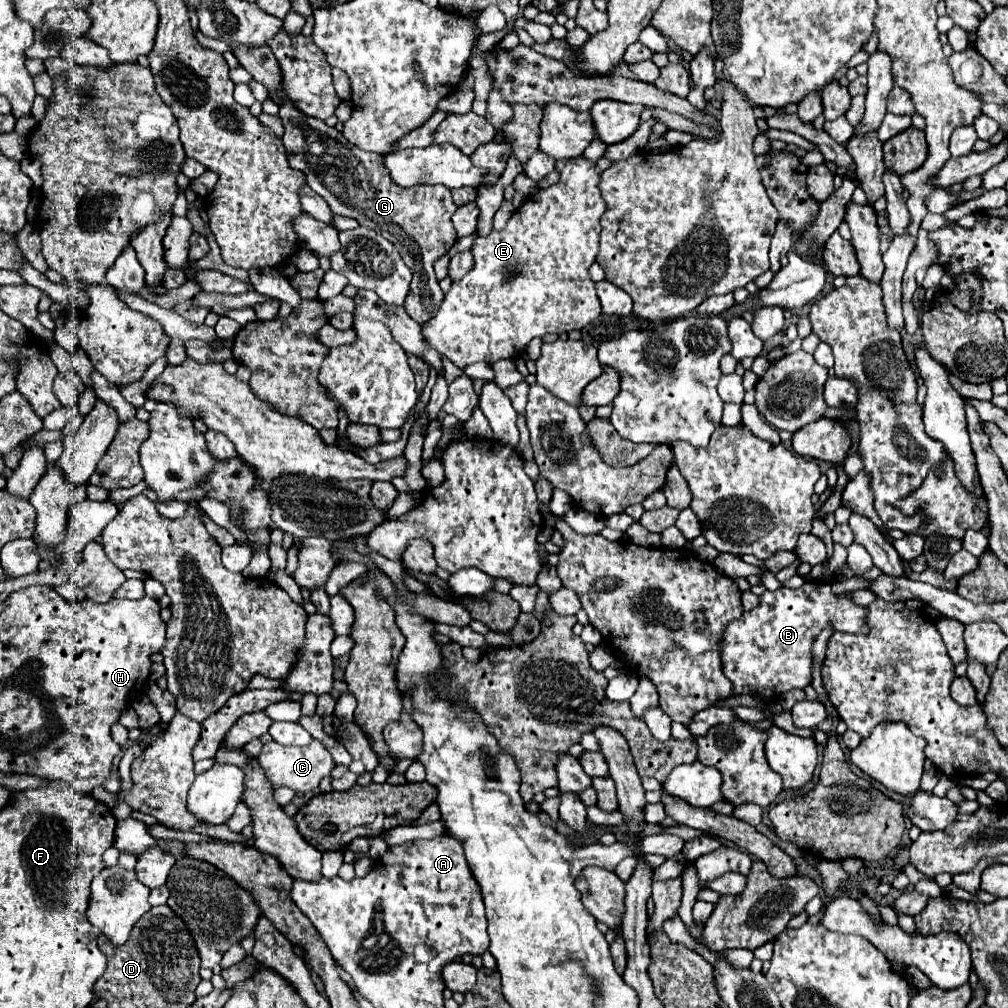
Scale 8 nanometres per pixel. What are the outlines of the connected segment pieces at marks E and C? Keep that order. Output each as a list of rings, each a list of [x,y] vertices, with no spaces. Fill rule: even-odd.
[[[576,157],[576,159],[570,159],[566,163],[566,167],[562,169],[560,173],[560,181],[548,189],[538,189],[536,195],[528,197],[524,201],[524,205],[520,209],[514,211],[514,215],[510,217],[508,225],[504,231],[492,231],[488,237],[476,237],[474,239],[474,245],[472,245],[472,255],[474,255],[474,267],[468,271],[468,275],[456,283],[452,283],[450,291],[444,295],[444,301],[438,309],[438,313],[426,321],[422,325],[422,335],[424,335],[424,341],[434,347],[436,351],[444,353],[456,367],[464,367],[464,365],[470,365],[470,363],[476,363],[476,361],[484,361],[488,365],[500,361],[500,359],[516,359],[524,353],[524,347],[534,339],[534,337],[544,337],[546,333],[554,333],[554,335],[562,335],[562,333],[568,333],[572,329],[584,329],[588,323],[592,323],[598,315],[600,315],[600,301],[596,297],[596,289],[594,289],[594,283],[588,275],[588,269],[590,265],[596,261],[596,253],[598,253],[598,233],[600,233],[600,215],[606,211],[606,203],[600,195],[600,189],[598,189],[598,179],[600,175],[594,171],[594,163],[590,163],[588,159],[584,157]]]
[[[312,739],[312,743],[306,745],[306,747],[282,747],[276,741],[270,741],[270,743],[266,743],[262,747],[258,763],[260,763],[266,779],[270,781],[272,789],[290,787],[296,793],[312,793],[312,791],[316,791],[320,781],[324,777],[328,777],[332,773],[332,769],[336,767],[336,761],[332,759],[330,751],[326,749],[326,745],[320,739]]]

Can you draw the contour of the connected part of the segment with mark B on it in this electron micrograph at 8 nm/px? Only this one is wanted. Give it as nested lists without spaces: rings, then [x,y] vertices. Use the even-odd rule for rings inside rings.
[[[832,579],[832,581],[806,581],[800,589],[780,587],[778,591],[764,591],[764,595],[760,597],[760,605],[758,605],[756,609],[746,611],[740,621],[732,621],[732,623],[728,625],[728,629],[724,631],[722,657],[724,657],[724,675],[732,681],[732,685],[734,685],[734,689],[732,689],[734,695],[742,695],[742,693],[758,693],[758,695],[762,695],[762,697],[766,697],[766,693],[770,693],[770,695],[782,695],[782,693],[786,693],[786,691],[790,691],[790,689],[796,689],[796,687],[798,687],[798,689],[804,689],[806,685],[810,685],[810,683],[812,683],[812,647],[814,647],[816,637],[824,631],[826,625],[832,625],[834,631],[848,631],[848,633],[862,633],[862,635],[868,633],[868,623],[866,623],[868,607],[854,603],[854,601],[852,601],[852,591],[844,591],[844,593],[834,595],[834,593],[832,593],[832,583],[834,583],[834,579]]]

